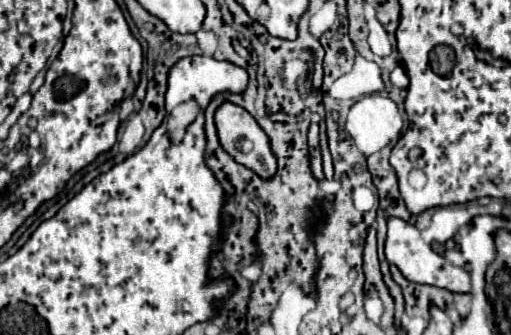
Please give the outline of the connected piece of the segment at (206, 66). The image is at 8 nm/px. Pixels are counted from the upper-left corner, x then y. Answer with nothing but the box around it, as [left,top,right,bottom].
[166,56,248,112]

